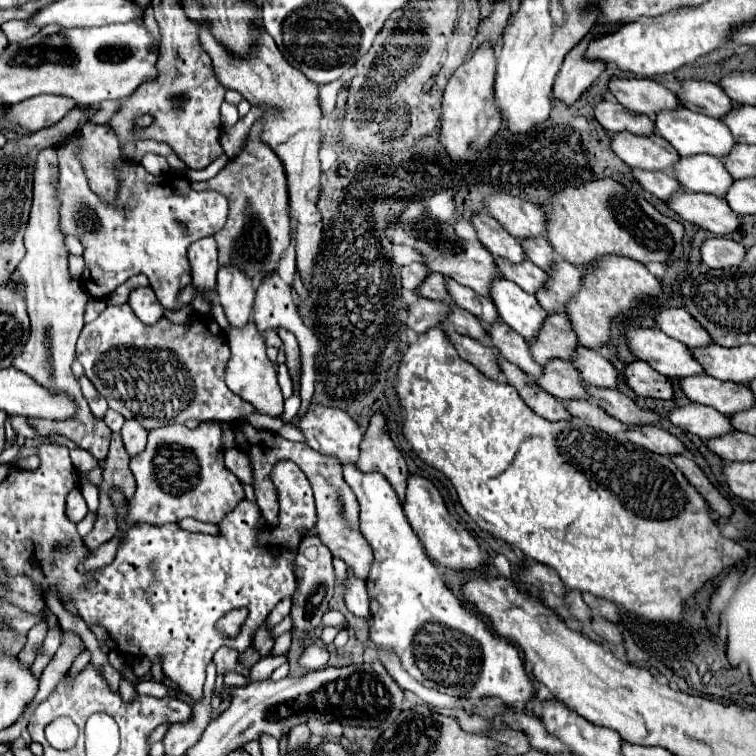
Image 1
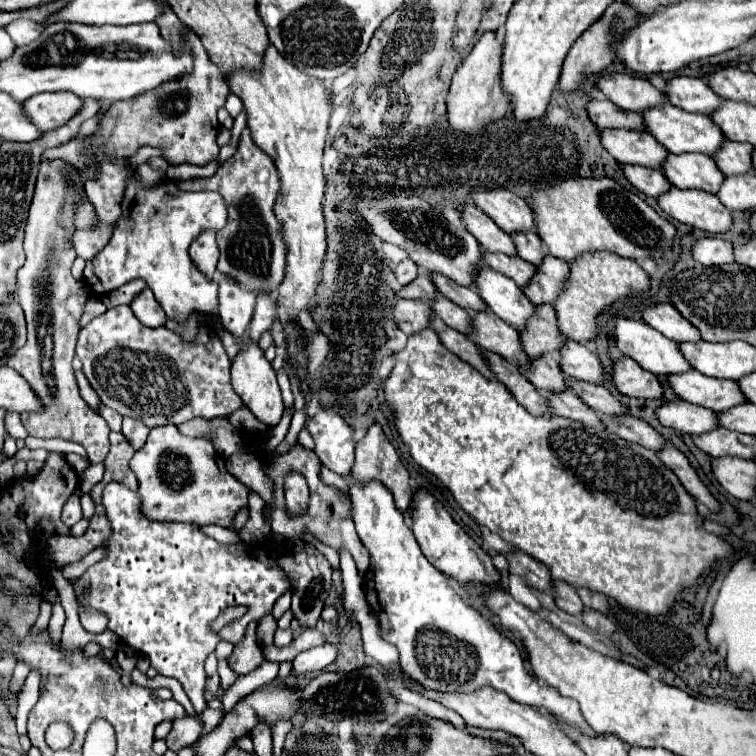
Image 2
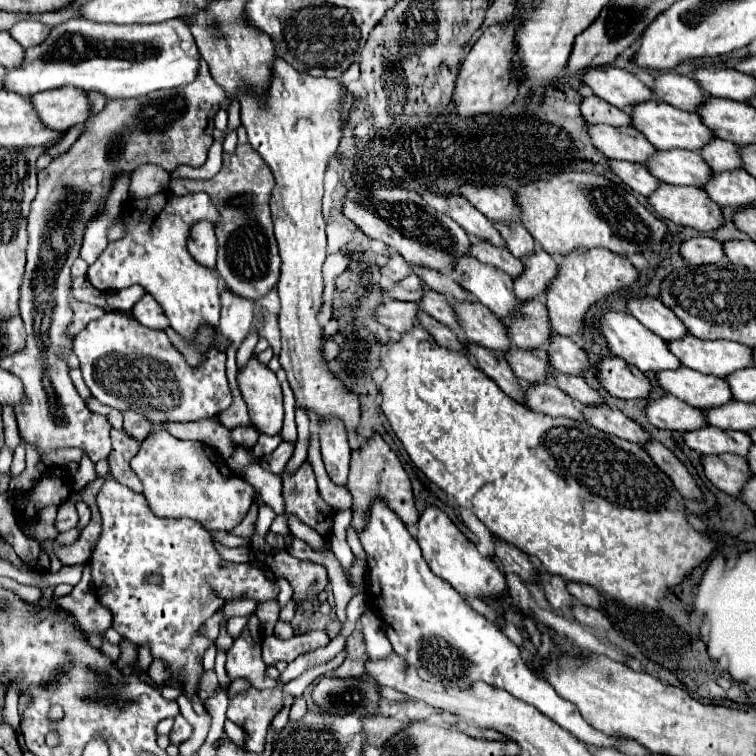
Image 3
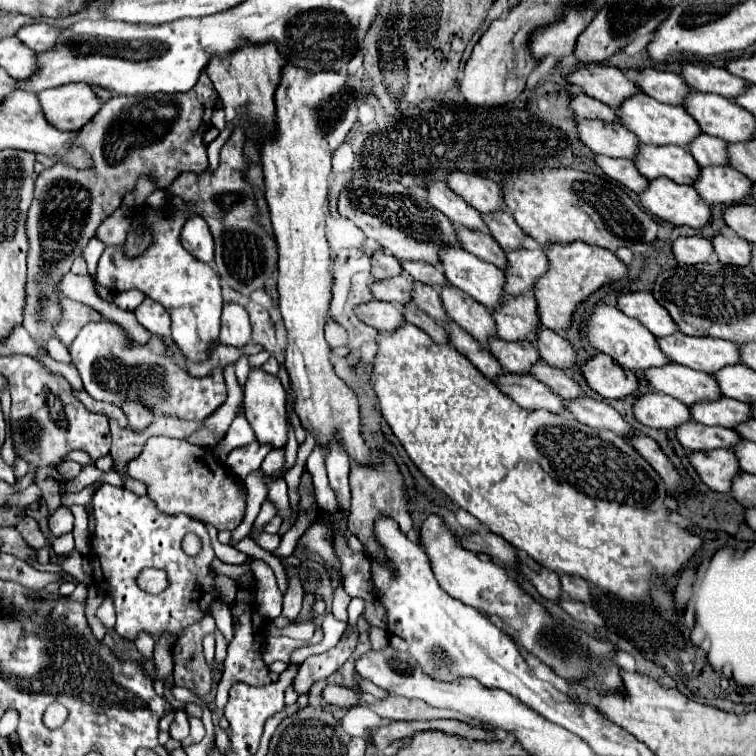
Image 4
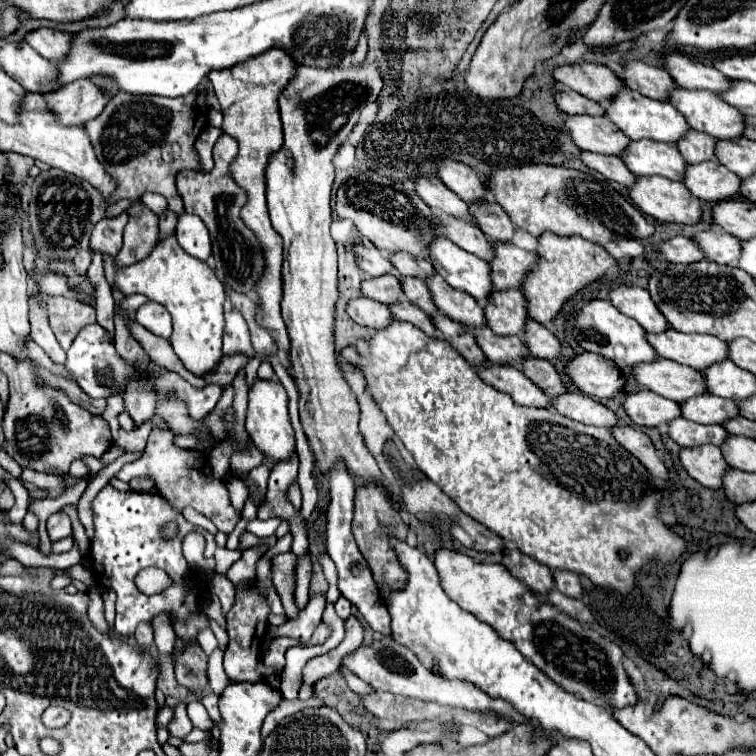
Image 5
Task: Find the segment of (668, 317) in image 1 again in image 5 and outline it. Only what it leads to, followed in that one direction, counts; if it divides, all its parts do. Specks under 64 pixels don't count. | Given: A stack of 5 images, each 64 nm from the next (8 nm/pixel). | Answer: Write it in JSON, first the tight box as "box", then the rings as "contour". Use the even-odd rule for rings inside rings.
{"box":[610,286,670,334],"contour":[[[618,286],[610,292],[610,302],[626,316],[634,318],[646,332],[660,334],[670,330],[668,320],[656,308],[650,292],[636,286]]]}

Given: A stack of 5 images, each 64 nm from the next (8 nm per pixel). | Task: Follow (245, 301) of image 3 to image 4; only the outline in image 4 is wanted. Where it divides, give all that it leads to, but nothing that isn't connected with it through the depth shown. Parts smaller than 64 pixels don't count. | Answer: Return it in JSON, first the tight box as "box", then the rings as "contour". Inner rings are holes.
{"box":[220,302,252,348],"contour":[[[224,302],[220,342],[242,348],[250,342],[250,332],[252,326],[250,326],[248,310],[236,302]]]}

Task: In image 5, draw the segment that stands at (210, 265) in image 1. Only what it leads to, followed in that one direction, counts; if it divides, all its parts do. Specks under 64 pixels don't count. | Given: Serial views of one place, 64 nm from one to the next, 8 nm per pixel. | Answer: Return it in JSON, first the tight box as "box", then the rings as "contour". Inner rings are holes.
{"box":[176,214,212,260],"contour":[[[180,214],[178,216],[178,226],[176,226],[176,238],[178,244],[194,258],[198,260],[208,260],[212,254],[210,246],[210,234],[206,224],[194,216],[194,214]]]}

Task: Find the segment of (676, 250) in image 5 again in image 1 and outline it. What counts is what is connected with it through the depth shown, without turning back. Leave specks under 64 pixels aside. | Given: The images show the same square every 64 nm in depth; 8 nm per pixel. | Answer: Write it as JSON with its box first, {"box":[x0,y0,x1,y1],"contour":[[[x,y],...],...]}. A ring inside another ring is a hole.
{"box":[702,236,746,268],"contour":[[[712,236],[702,244],[702,260],[710,268],[742,266],[746,262],[746,248],[732,238]]]}

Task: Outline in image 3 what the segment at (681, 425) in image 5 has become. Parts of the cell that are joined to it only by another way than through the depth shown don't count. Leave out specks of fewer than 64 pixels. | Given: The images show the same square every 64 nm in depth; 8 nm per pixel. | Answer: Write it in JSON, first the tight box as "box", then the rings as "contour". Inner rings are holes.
{"box":[684,428,754,456],"contour":[[[700,428],[696,432],[686,432],[684,434],[684,442],[688,444],[688,448],[712,456],[712,454],[738,454],[738,456],[746,456],[750,446],[754,444],[750,440],[750,436],[746,432],[734,432],[734,430],[720,430],[720,428]]]}

